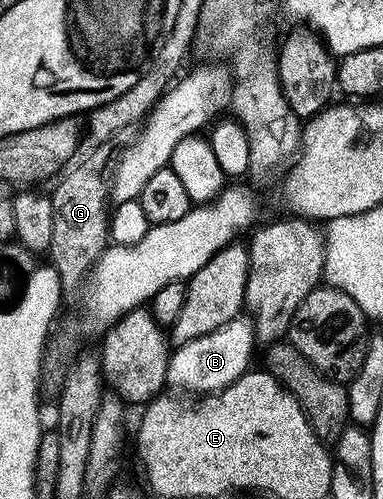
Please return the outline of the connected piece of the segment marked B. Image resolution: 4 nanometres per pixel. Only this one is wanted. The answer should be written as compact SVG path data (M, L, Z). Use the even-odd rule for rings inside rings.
M246 316L235 317L225 327L217 327L217 331L209 331L209 335L201 335L201 339L182 342L172 352L167 372L167 385L187 395L217 393L252 368L251 352L257 346L255 325L247 322Z

